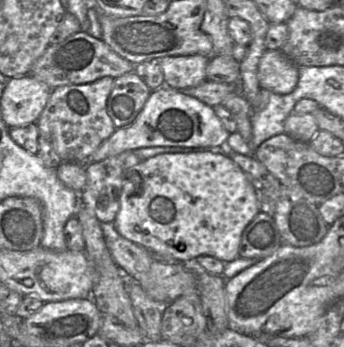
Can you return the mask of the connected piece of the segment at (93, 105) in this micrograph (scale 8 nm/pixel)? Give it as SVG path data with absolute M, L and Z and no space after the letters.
M102 77L94 82L52 89L49 100L36 121L39 135L48 140L63 162L82 166L116 130L107 112L107 99L115 79Z

